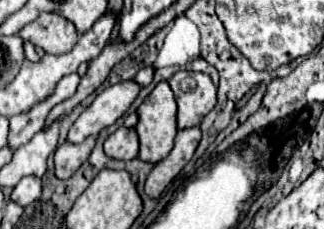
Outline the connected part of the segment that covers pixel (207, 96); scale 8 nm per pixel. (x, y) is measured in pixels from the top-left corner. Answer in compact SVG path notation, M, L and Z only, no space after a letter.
M193 72L195 80L197 80L197 88L189 90L189 92L181 92L179 90L179 78L171 78L169 84L175 92L175 100L179 106L179 114L177 114L177 126L179 128L191 128L191 126L199 126L201 120L215 108L217 104L217 86L213 84L213 80L203 74L203 72Z

